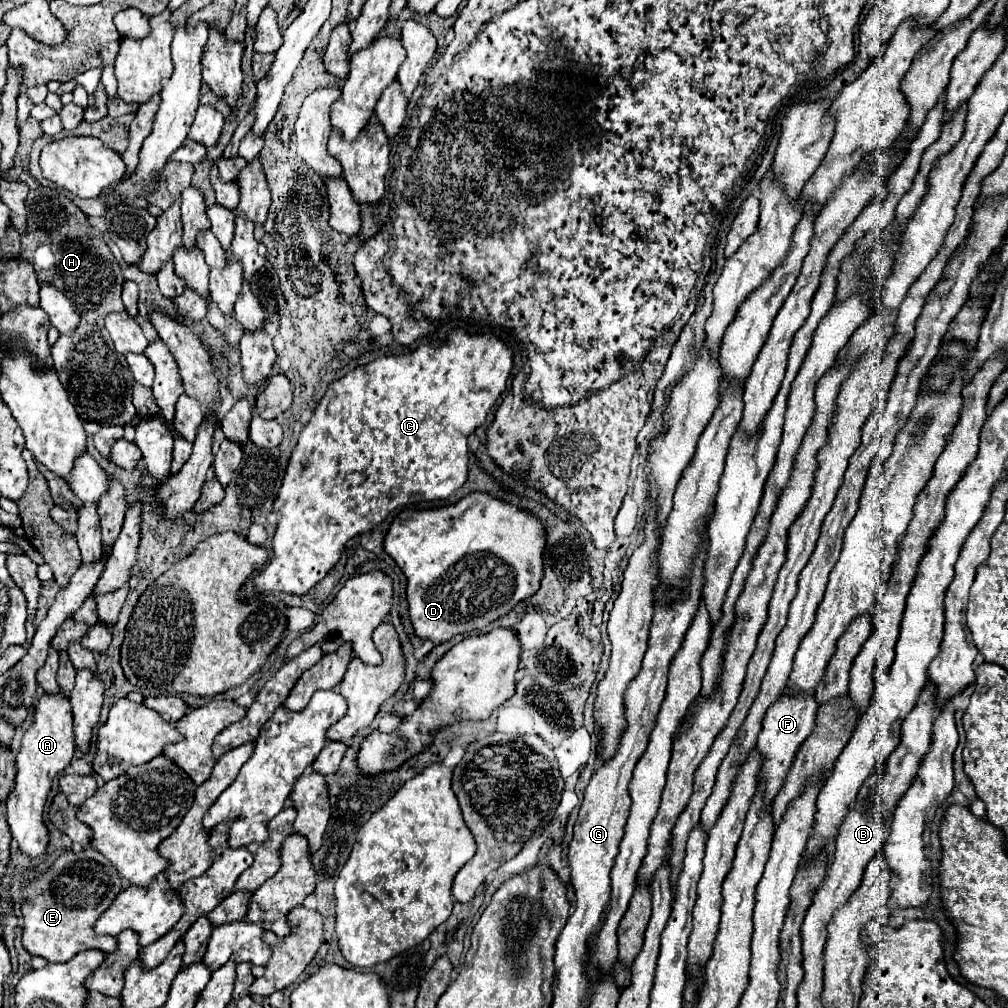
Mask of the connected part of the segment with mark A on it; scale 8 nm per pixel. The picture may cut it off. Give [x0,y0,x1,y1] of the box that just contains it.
[7,692,75,858]

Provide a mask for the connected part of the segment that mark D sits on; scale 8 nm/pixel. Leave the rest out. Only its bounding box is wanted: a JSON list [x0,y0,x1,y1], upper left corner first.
[383,492,545,644]

